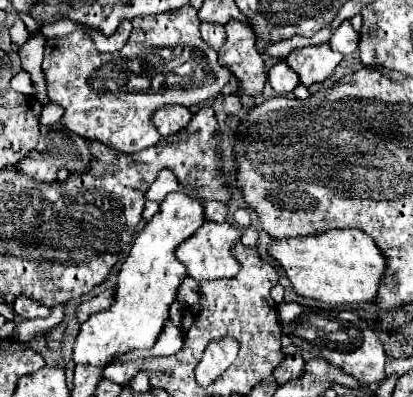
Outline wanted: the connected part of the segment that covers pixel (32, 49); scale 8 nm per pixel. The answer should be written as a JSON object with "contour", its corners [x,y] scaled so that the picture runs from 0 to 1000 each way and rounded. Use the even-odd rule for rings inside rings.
{"contour":[[[99,71],[85,76],[65,111],[46,126],[51,156],[56,156],[56,176],[75,186],[75,202],[85,212],[85,252],[99,262],[114,262],[114,232],[109,232],[109,196],[99,186],[99,151],[104,151],[104,116],[109,116],[109,91],[99,86]]]}

